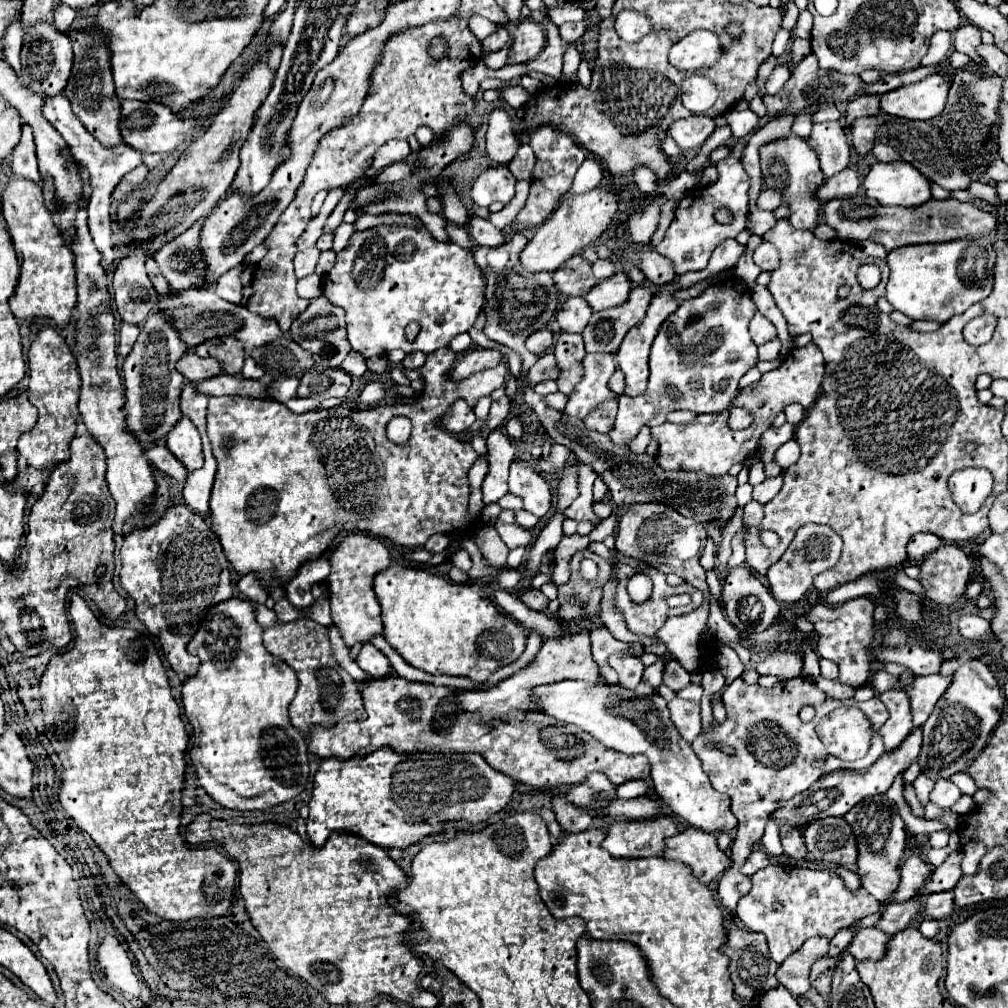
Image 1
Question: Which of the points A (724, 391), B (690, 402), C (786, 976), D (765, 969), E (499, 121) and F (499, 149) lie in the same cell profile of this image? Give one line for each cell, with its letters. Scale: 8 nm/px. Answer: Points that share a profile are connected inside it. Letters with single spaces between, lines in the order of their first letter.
A B
C
D
E F

